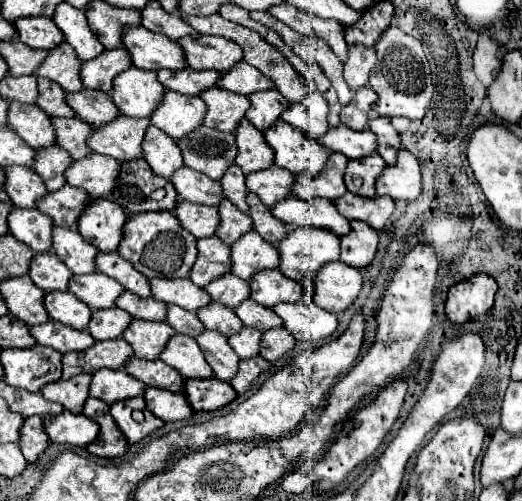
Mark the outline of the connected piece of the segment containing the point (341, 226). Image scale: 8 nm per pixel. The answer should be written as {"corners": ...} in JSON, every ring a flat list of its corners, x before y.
{"corners":[[288,196,288,200,280,200,272,208,272,214,292,228,296,226,324,228,334,232,340,238,350,232,350,222,338,212,334,202,324,198,312,198,306,202,306,200]]}

